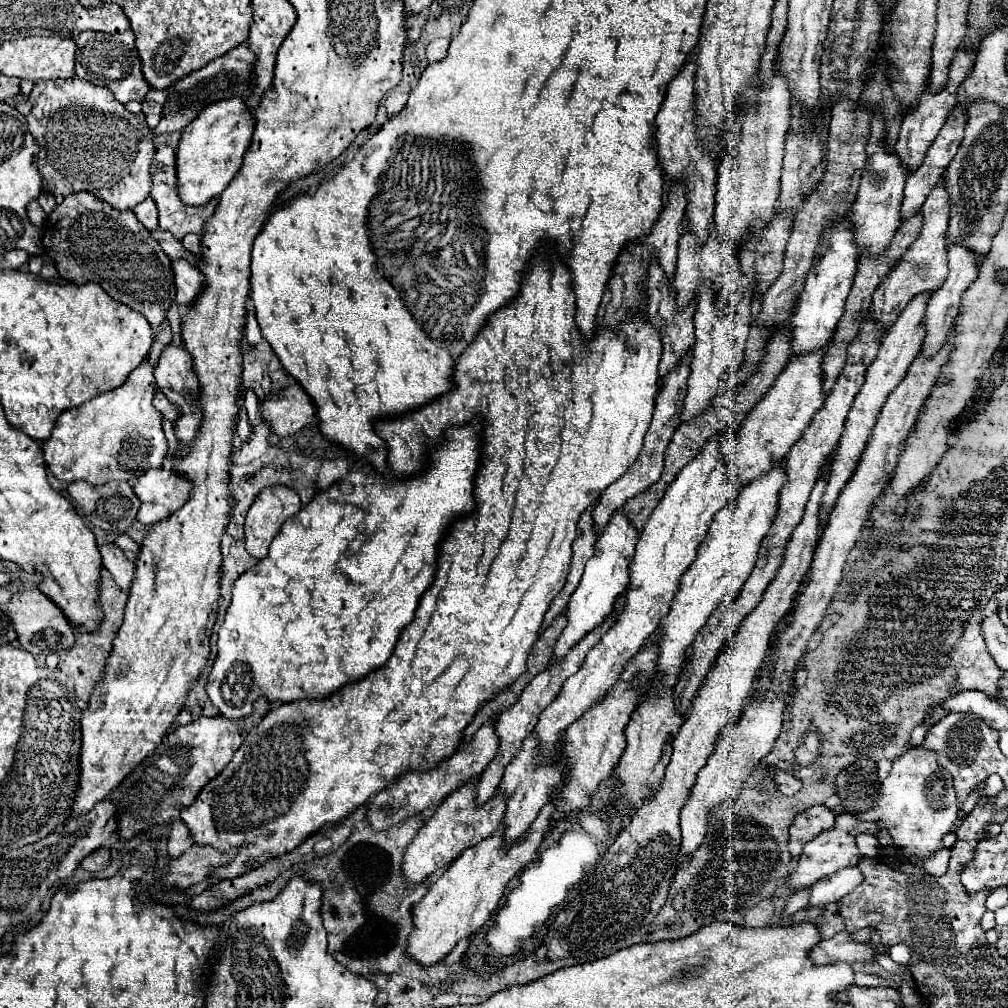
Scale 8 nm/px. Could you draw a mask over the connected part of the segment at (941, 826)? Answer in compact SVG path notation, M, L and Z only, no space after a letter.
M908 745L892 763L888 777L882 783L882 799L872 809L856 815L860 821L884 821L894 845L924 859L932 851L942 849L942 837L952 829L958 819L958 799L950 773L938 765L938 757L924 747Z

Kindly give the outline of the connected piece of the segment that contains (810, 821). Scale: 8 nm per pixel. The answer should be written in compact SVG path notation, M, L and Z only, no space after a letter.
M814 805L802 813L798 813L790 825L790 839L788 839L788 849L792 857L798 857L802 853L802 845L822 831L834 827L836 815L824 807L824 805Z

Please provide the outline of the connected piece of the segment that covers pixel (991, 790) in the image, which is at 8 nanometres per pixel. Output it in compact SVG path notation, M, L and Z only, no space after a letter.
M996 774L991 775L986 781L985 788L982 791L980 791L979 798L977 799L977 804L982 803L981 796L982 797L996 796L1003 790L1004 784L1001 778Z

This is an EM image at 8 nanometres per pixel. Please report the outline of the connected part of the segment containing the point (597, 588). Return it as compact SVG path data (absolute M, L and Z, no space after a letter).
M624 511L614 513L612 521L606 525L606 529L602 531L602 535L596 541L596 551L594 557L586 563L584 567L584 575L580 579L580 585L576 587L576 591L570 597L566 615L568 615L568 625L562 631L556 647L554 647L554 659L564 657L588 631L592 631L596 625L600 625L604 621L604 617L612 611L616 597L626 589L626 585L630 583L630 561L634 559L634 547L638 543L638 531L630 525L630 519L626 517Z

